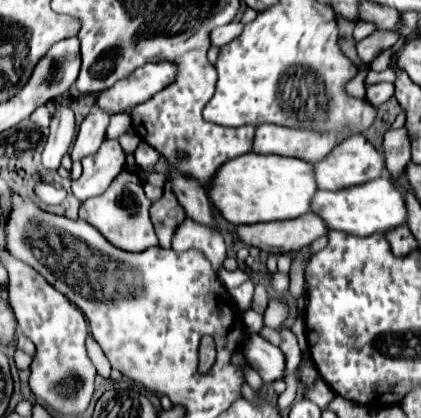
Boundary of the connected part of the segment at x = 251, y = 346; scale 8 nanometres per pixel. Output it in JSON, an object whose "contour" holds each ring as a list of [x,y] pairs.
{"contour":[[[248,334],[248,342],[244,342],[244,356],[248,364],[262,376],[264,384],[284,376],[284,354],[260,334]]]}

